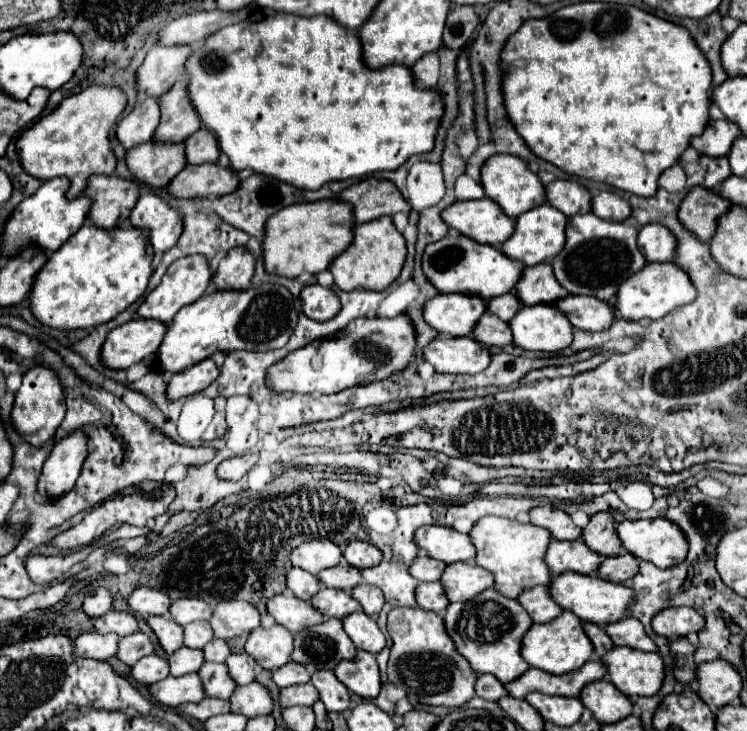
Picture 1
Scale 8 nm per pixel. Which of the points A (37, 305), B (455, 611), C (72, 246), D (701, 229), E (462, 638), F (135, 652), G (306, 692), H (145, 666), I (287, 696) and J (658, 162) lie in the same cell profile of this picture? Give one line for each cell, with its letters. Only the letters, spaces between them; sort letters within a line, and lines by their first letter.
A C
B E
D
F
G I
H
J

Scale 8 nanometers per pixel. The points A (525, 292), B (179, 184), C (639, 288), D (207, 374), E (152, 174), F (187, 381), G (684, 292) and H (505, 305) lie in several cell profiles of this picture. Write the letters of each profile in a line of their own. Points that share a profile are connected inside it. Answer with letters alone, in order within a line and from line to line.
A
B
C G
D F
E
H

